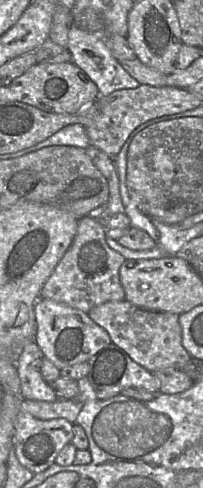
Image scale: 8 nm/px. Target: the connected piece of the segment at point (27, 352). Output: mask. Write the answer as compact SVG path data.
M35 341L26 343L16 360L23 399L52 402L56 394L41 374L44 354Z

